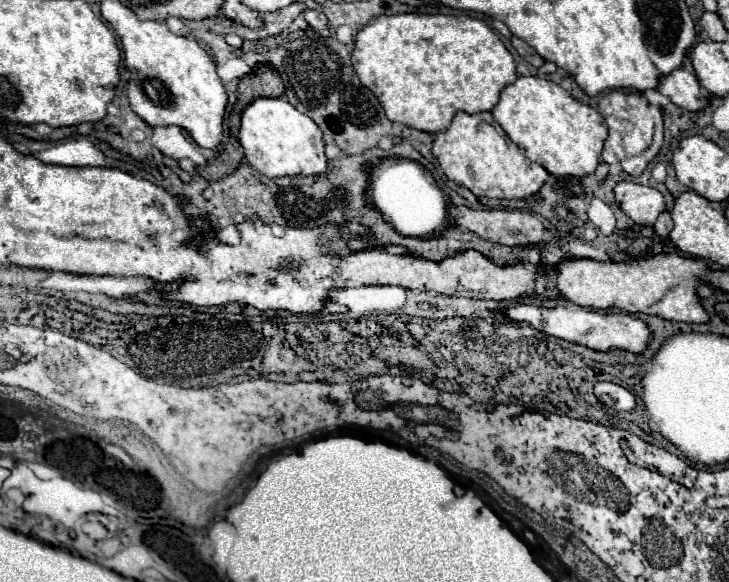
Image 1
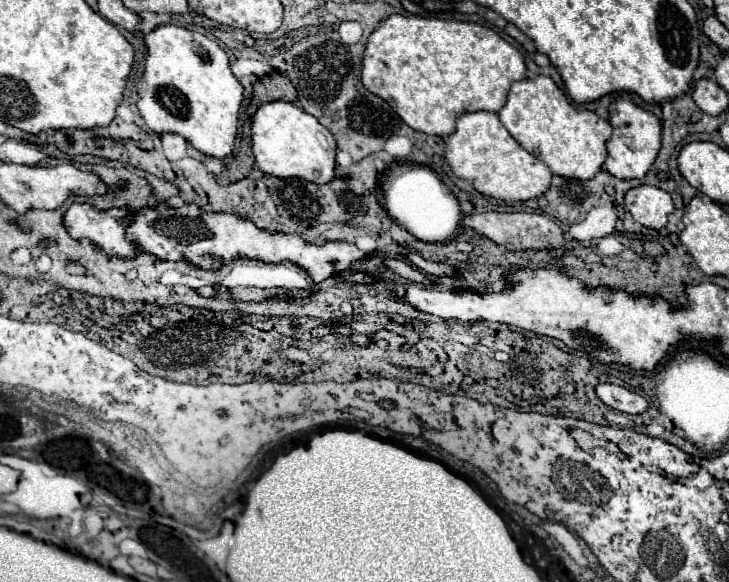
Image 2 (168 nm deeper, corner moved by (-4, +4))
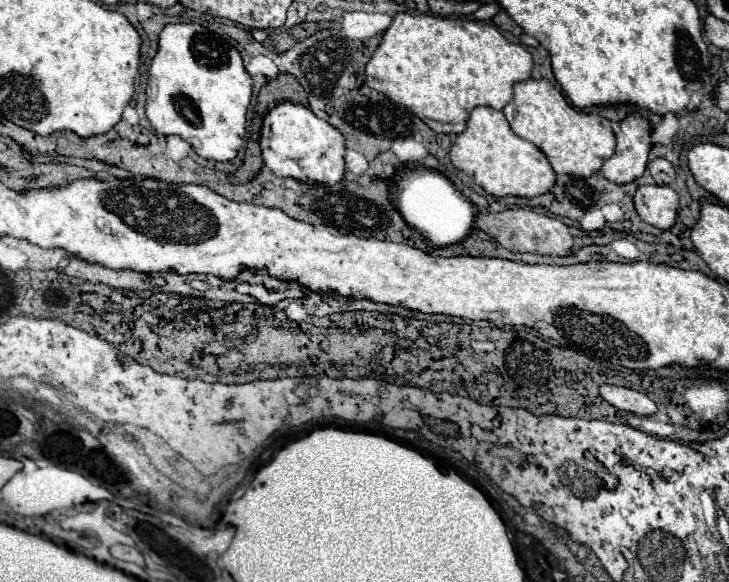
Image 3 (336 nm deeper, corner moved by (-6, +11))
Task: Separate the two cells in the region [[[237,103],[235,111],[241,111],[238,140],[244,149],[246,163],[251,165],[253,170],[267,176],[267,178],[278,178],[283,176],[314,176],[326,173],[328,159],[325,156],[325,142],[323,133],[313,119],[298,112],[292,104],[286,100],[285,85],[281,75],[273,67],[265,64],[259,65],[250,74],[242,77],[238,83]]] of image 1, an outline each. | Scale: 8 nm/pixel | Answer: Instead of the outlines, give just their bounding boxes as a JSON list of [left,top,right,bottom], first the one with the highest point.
[[235,65,285,111],[238,97,328,178]]

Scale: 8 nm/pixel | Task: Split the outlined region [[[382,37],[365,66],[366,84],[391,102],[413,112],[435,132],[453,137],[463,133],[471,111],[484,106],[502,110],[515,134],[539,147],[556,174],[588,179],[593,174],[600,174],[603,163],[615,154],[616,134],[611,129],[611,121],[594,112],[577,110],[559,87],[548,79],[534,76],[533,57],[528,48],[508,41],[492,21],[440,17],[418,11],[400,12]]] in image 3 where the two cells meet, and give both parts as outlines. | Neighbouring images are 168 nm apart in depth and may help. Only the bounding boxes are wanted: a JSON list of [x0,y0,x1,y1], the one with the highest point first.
[[365,11,534,137],[502,76,616,179]]

